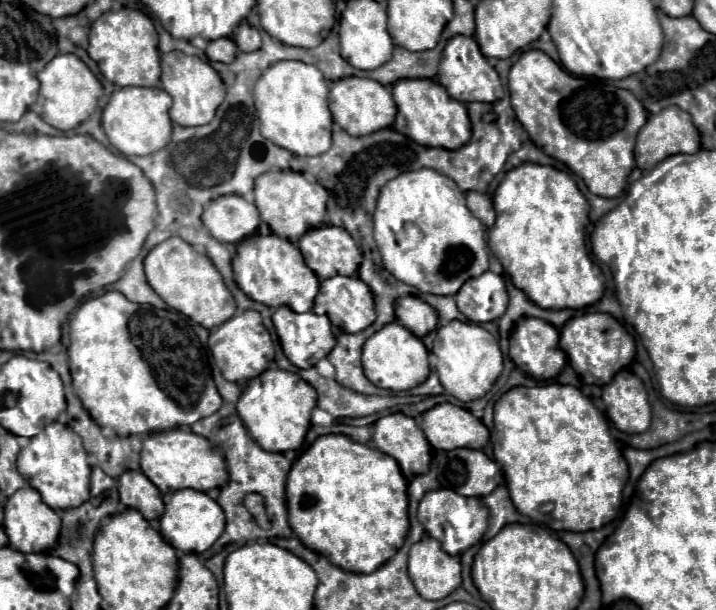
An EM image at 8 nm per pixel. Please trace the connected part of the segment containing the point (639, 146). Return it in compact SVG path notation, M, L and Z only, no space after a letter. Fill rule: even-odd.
M670 106L648 118L646 126L638 132L634 156L640 170L652 170L658 162L662 162L672 154L694 154L698 150L700 150L700 134L692 124L690 114L680 110L678 106Z

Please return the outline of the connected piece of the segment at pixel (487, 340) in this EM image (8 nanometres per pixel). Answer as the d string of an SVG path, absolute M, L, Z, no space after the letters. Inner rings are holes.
M452 320L438 328L428 359L430 367L440 376L440 384L444 386L444 390L460 402L472 402L476 398L482 398L492 388L504 368L502 352L496 338L482 326L460 320Z

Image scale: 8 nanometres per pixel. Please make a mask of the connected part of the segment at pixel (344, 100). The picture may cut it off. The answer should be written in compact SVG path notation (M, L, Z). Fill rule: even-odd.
M352 76L352 78L336 80L330 88L328 102L330 102L330 112L332 112L334 122L342 126L344 130L348 130L348 134L352 136L366 136L370 132L388 128L394 124L394 118L398 114L396 104L392 100L392 92L380 82L370 80L370 78Z

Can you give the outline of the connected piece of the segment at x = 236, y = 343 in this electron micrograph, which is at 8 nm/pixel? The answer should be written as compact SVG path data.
M246 310L226 320L222 326L212 328L208 346L224 378L230 382L248 382L254 376L262 374L268 368L268 364L274 360L274 344L272 344L270 332L264 328L262 318L256 310Z

